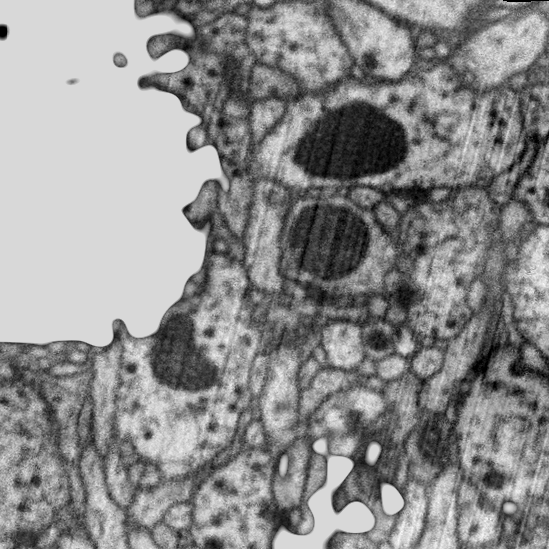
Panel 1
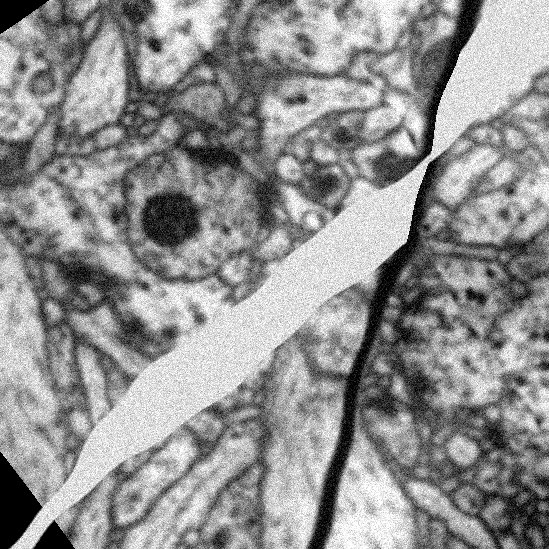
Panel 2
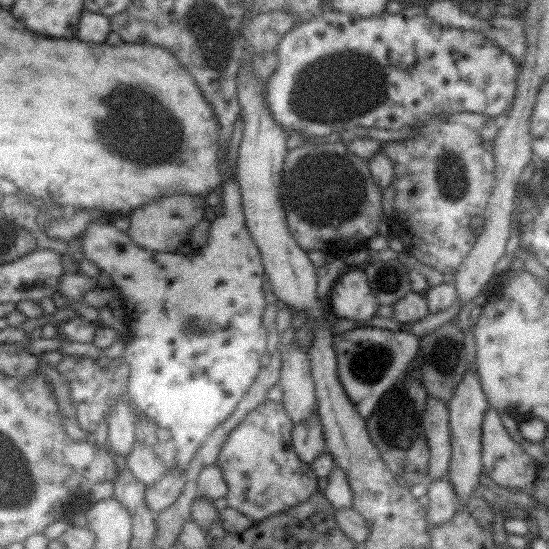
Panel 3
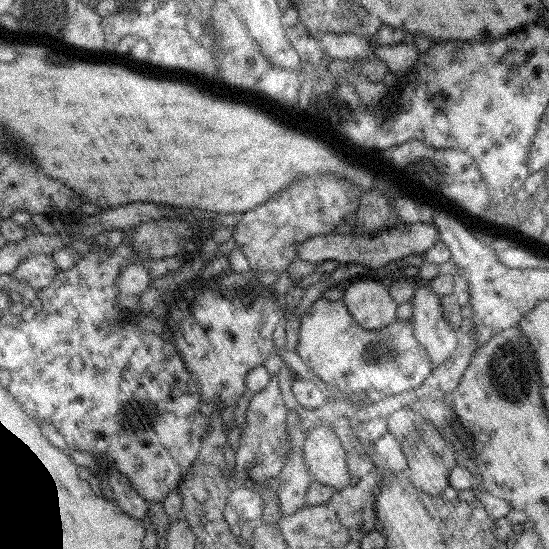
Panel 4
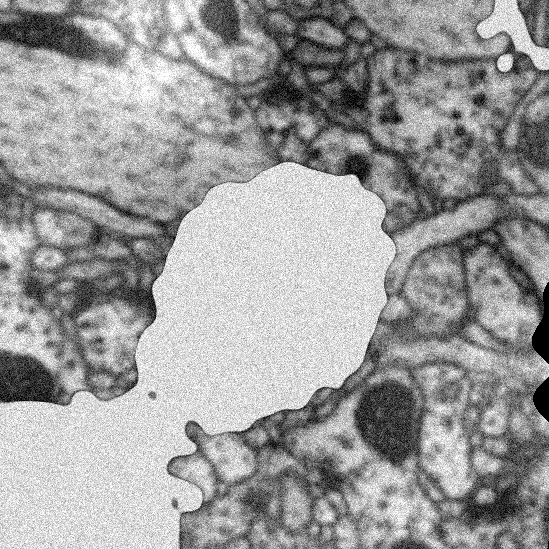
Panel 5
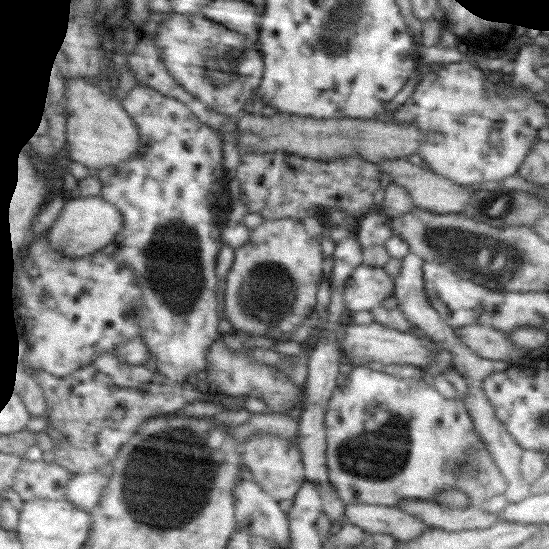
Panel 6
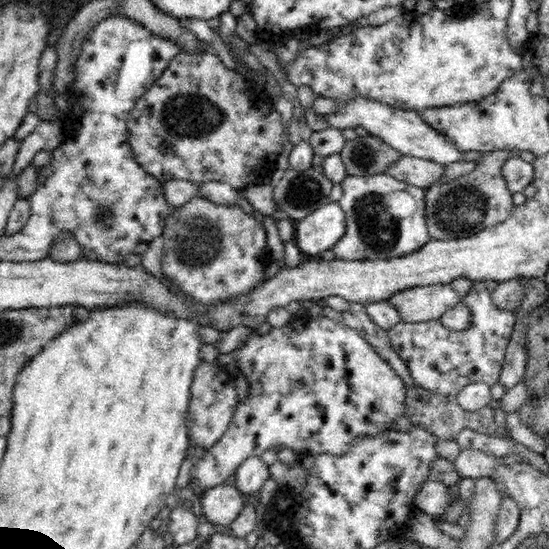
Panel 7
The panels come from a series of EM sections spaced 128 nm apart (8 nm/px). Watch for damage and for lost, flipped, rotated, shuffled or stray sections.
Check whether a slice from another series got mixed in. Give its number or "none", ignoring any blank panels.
none

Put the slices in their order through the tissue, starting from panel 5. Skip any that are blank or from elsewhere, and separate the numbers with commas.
5, 4, 2, 7, 3, 1, 6

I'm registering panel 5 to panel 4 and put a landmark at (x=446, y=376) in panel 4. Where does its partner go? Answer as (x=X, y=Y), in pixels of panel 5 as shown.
(x=322, y=412)

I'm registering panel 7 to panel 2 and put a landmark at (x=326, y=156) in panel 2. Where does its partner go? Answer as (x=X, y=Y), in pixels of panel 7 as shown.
(x=332, y=166)

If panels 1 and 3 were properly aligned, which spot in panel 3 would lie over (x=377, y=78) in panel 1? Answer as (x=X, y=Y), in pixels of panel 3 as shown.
(x=358, y=23)

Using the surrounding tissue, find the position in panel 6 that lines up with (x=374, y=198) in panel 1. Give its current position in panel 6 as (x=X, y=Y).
(x=228, y=246)

